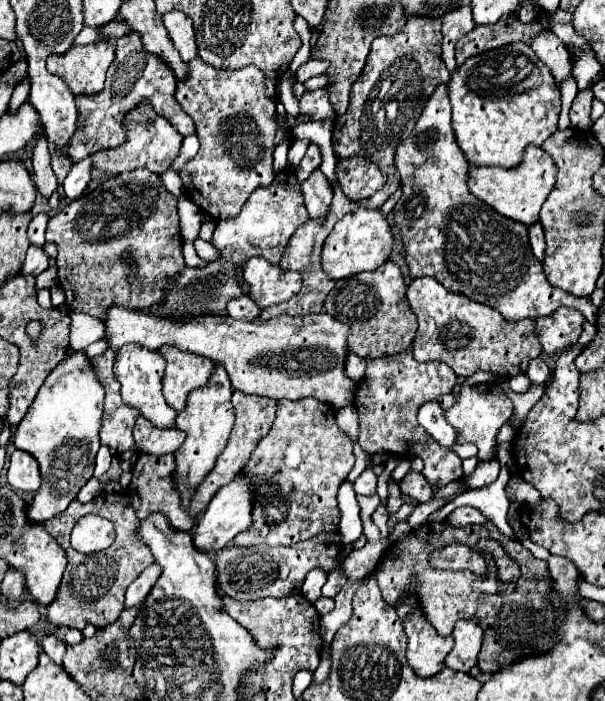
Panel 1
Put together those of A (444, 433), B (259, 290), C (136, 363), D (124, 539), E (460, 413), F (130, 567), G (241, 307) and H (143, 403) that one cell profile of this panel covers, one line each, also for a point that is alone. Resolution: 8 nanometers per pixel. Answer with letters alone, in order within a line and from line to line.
A
B
C H
D F
E
G

